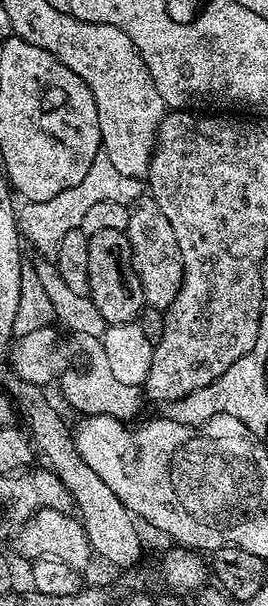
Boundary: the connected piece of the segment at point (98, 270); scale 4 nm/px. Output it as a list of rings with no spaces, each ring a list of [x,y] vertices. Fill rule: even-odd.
[[[100,230],[97,234],[87,237],[89,242],[89,282],[90,298],[97,306],[107,325],[133,324],[139,319],[145,307],[143,291],[133,266],[131,243],[126,232],[121,230]]]

